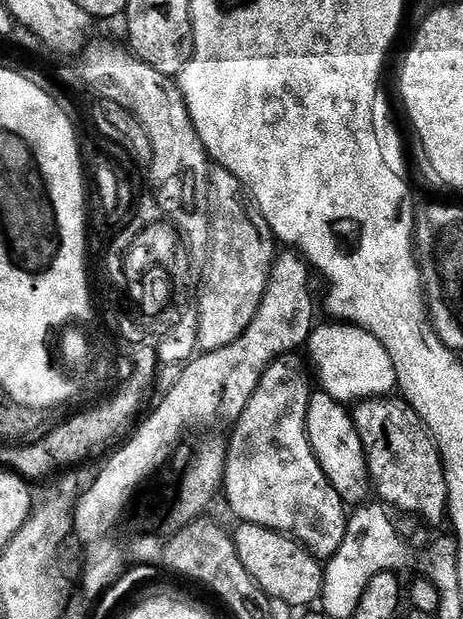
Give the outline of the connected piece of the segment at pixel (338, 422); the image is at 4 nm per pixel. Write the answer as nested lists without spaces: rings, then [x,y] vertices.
[[[312,393],[307,413],[307,435],[319,462],[319,469],[333,490],[340,494],[338,497],[362,503],[367,490],[369,494],[367,455],[363,453],[363,441],[359,439],[354,417],[349,413],[348,407],[336,402],[328,394]]]

